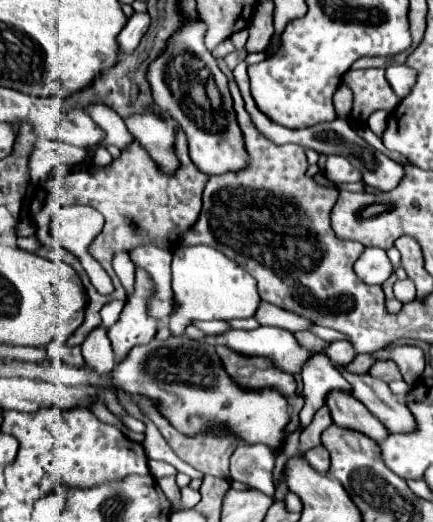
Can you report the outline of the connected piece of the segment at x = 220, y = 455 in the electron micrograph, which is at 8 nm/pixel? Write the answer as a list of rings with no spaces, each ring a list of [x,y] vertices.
[[[143,396],[137,398],[137,404],[139,408],[151,418],[151,422],[159,428],[159,432],[163,434],[163,438],[167,440],[167,444],[173,448],[173,452],[183,460],[187,462],[189,466],[193,466],[195,470],[203,472],[203,474],[211,474],[211,476],[219,476],[219,478],[229,478],[229,454],[231,454],[231,448],[237,448],[237,438],[233,436],[213,436],[213,434],[207,434],[207,436],[183,436],[181,432],[177,432],[159,412],[157,408]]]

